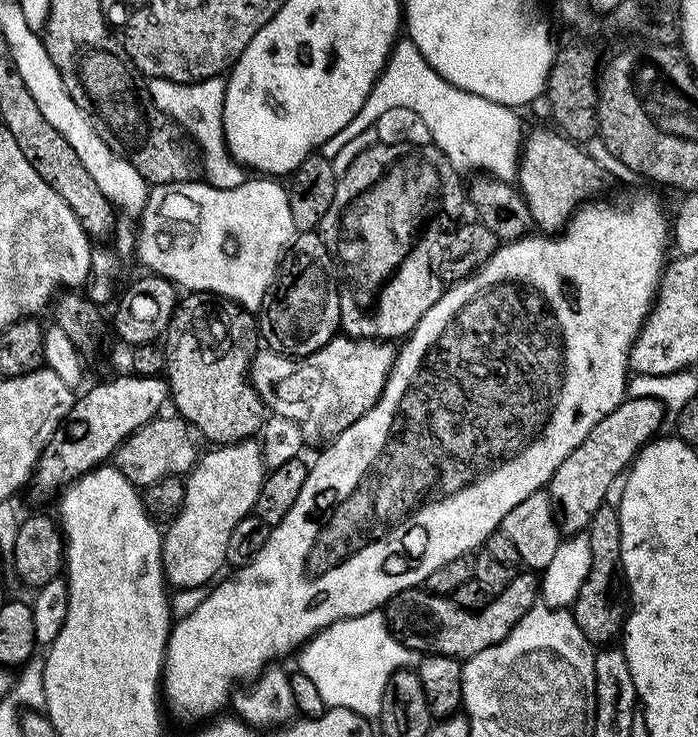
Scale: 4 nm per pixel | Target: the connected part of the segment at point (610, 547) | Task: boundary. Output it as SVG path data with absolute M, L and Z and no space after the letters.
M605 502L590 518L586 529L590 538L590 574L586 574L586 582L582 582L582 590L578 590L578 598L570 609L578 622L578 630L593 645L604 646L621 635L625 620L630 611L628 582L624 579L622 566L622 522L620 513L613 505Z

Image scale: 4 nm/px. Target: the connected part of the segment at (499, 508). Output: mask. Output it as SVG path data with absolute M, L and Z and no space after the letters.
M648 192L638 193L625 208L615 208L612 204L591 203L588 202L583 206L577 207L559 234L529 234L523 236L521 240L501 243L496 253L483 266L477 269L476 272L472 273L471 276L468 276L465 280L460 280L457 284L445 287L444 292L438 298L438 302L434 302L434 306L430 306L430 310L426 310L426 314L418 322L418 326L401 343L405 344L402 346L401 344L399 345L395 365L392 373L388 375L388 381L384 383L384 392L380 395L378 403L369 412L362 414L362 418L358 418L349 428L342 430L339 438L331 441L321 451L325 452L317 458L316 465L313 463L309 467L306 483L302 485L302 494L298 494L294 506L290 506L290 514L286 514L286 518L282 518L282 522L271 525L268 537L266 538L266 546L262 546L262 550L258 550L258 554L249 564L235 569L236 580L221 579L215 585L217 588L214 590L212 588L207 593L205 600L202 601L189 617L184 617L173 623L172 630L168 633L168 648L164 651L164 669L162 671L162 700L169 713L172 711L180 720L200 720L203 716L208 716L207 718L215 717L219 713L216 711L223 704L225 706L229 703L229 696L232 695L232 691L237 685L241 682L254 681L265 670L266 666L279 661L279 656L284 656L287 652L292 651L292 653L295 653L297 649L307 644L317 632L322 631L326 626L330 626L334 622L345 620L351 616L361 616L367 612L383 609L388 601L393 596L398 595L402 590L421 587L424 579L434 570L438 570L438 566L444 565L445 562L450 562L455 556L475 553L483 545L487 536L499 529L501 522L506 518L506 514L510 514L510 510L514 510L514 506L518 506L518 502L522 502L522 498L530 498L530 494L541 491L547 485L549 478L554 474L554 470L558 470L558 466L562 466L562 462L575 448L582 446L582 438L586 438L586 434L590 434L590 430L594 430L594 426L598 422L602 422L602 418L606 418L606 414L610 414L624 401L630 379L628 352L631 350L632 343L635 342L637 334L640 333L644 319L652 311L652 302L655 300L656 290L660 286L660 274L666 267L664 247L670 244L670 220L669 217L668 220L664 217L663 206Z

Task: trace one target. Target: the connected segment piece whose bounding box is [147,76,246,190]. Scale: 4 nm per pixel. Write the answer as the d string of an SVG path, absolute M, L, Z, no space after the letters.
M211 76L209 80L202 82L179 84L152 78L147 81L147 86L154 106L172 117L183 131L185 128L196 139L196 144L200 147L200 160L204 163L202 176L207 184L218 190L234 190L234 186L242 186L246 179L246 169L230 154L224 137L222 114L225 81L220 76Z

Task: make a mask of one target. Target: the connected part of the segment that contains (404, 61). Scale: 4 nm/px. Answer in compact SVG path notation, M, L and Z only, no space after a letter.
M407 38L397 39L362 110L358 110L358 114L350 118L347 126L342 126L334 138L330 138L318 149L319 155L333 161L350 138L375 125L376 120L392 106L414 110L426 122L432 135L431 143L444 151L446 158L457 170L473 168L476 174L495 176L497 180L512 182L517 179L522 147L520 120L516 117L519 115L498 102L490 102L478 94L470 94L446 82L446 78L442 78L438 70L426 62L426 58L422 58L418 46L414 46L414 42Z

